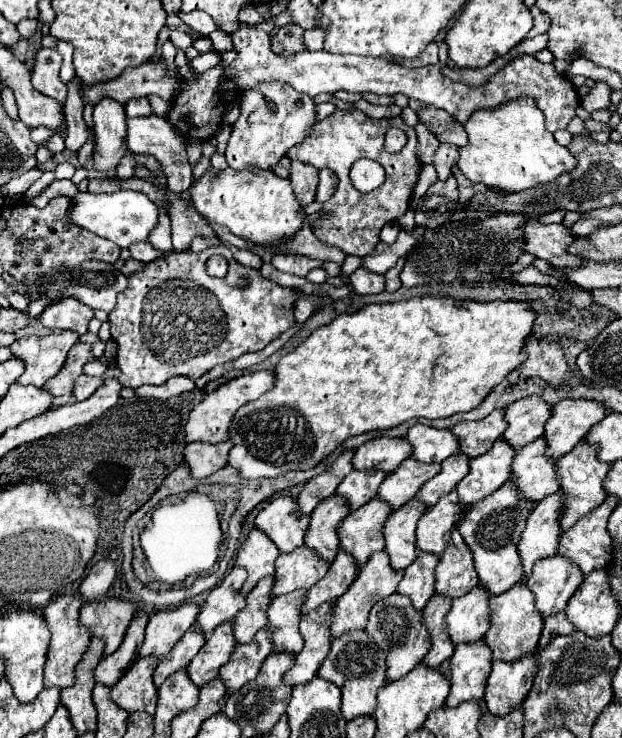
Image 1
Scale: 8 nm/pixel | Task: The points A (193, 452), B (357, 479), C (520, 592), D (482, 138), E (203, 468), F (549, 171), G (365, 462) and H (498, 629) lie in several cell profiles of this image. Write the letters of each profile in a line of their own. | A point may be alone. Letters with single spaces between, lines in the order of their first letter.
A E
B
C H
D F
G

